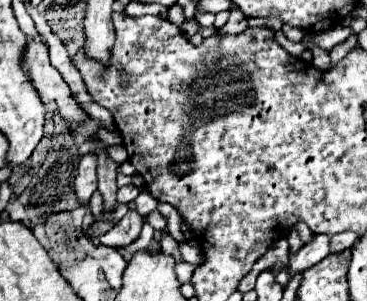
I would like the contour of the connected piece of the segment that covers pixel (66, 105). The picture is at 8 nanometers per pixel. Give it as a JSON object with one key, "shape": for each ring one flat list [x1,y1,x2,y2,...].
{"shape":[[31,41,25,49,23,61,25,61,25,69,29,71,29,77,35,85,35,89,39,91,43,103,53,99,53,101,57,101,61,117,67,123,79,121,79,117,83,117,83,109,73,101,69,85,63,81,61,73,49,63,47,45]]}

